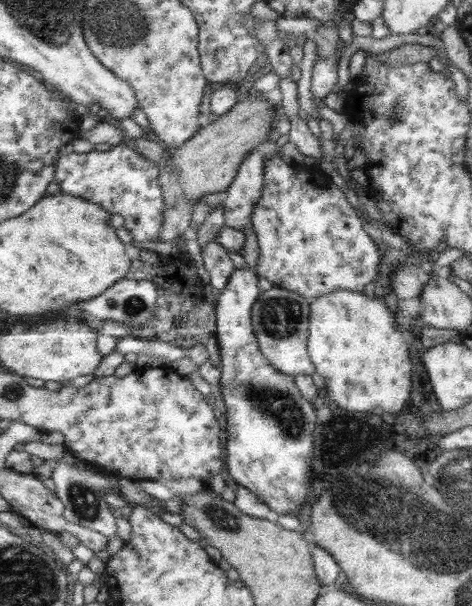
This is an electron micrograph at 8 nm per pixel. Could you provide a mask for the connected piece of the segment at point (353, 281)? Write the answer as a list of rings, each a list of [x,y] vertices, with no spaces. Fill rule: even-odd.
[[[274,139],[266,141],[266,143],[260,143],[260,151],[262,151],[262,157],[264,159],[271,159],[265,161],[265,185],[263,190],[263,197],[260,204],[256,207],[254,215],[252,215],[253,231],[256,234],[258,247],[259,247],[259,259],[256,267],[256,273],[258,276],[270,281],[274,286],[278,286],[282,289],[295,290],[296,293],[303,295],[308,299],[320,298],[321,295],[328,295],[328,293],[334,293],[338,289],[350,289],[356,291],[356,293],[362,293],[370,283],[374,283],[378,277],[380,277],[380,265],[382,265],[382,251],[378,247],[378,243],[372,239],[373,232],[366,231],[364,229],[364,223],[360,218],[359,212],[352,207],[352,203],[348,201],[346,193],[342,191],[334,181],[330,181],[330,177],[326,177],[318,171],[307,168],[301,165],[286,165],[282,161],[280,153],[281,147],[274,144]]]

